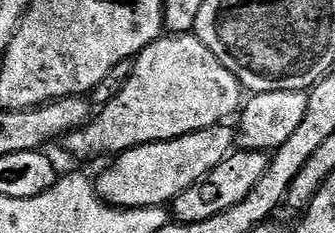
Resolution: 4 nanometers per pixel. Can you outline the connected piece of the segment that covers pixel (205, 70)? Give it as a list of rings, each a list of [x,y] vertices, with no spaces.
[[[162,35],[137,54],[127,87],[123,87],[123,91],[119,91],[111,103],[100,106],[95,116],[86,121],[81,129],[69,130],[63,138],[63,144],[73,157],[108,158],[140,145],[175,139],[191,131],[203,131],[212,125],[228,122],[228,117],[232,118],[242,104],[243,90],[236,75],[227,71],[227,67],[215,59],[213,52],[200,39],[195,35]]]

